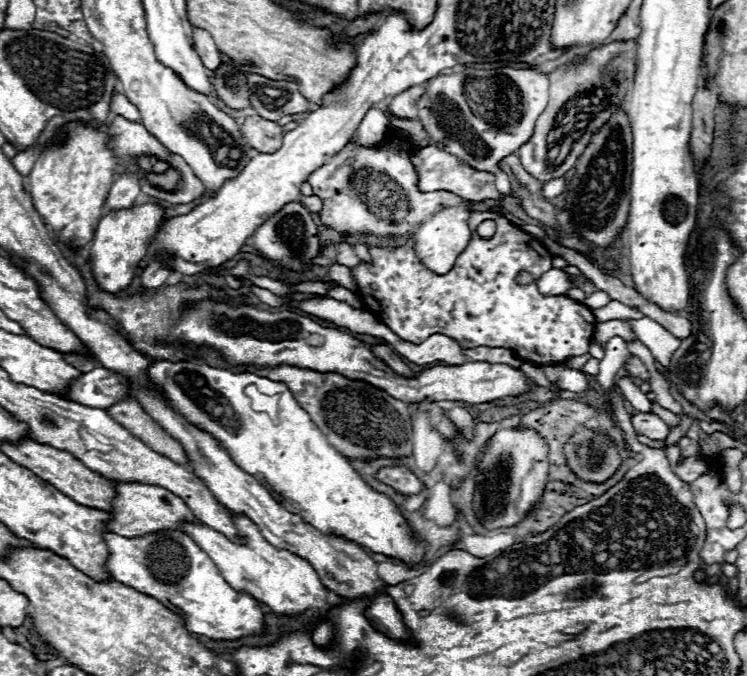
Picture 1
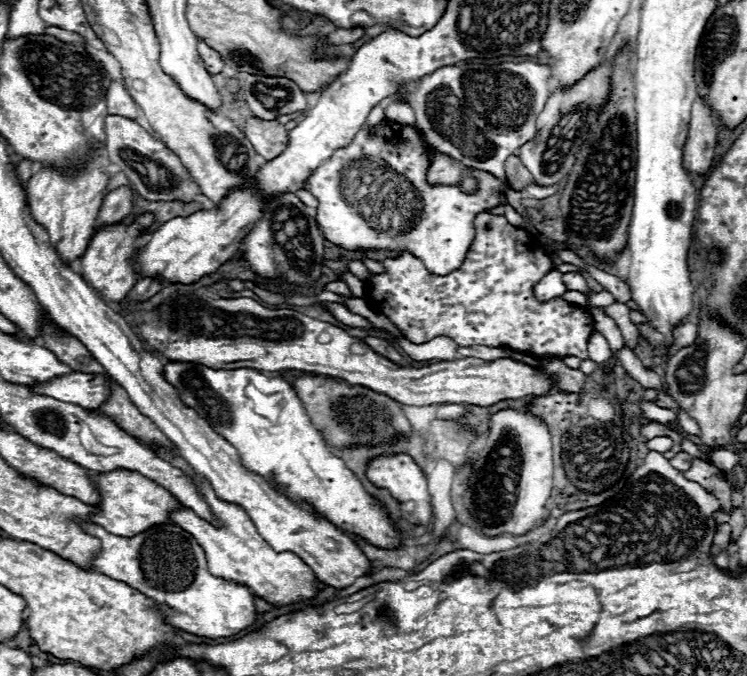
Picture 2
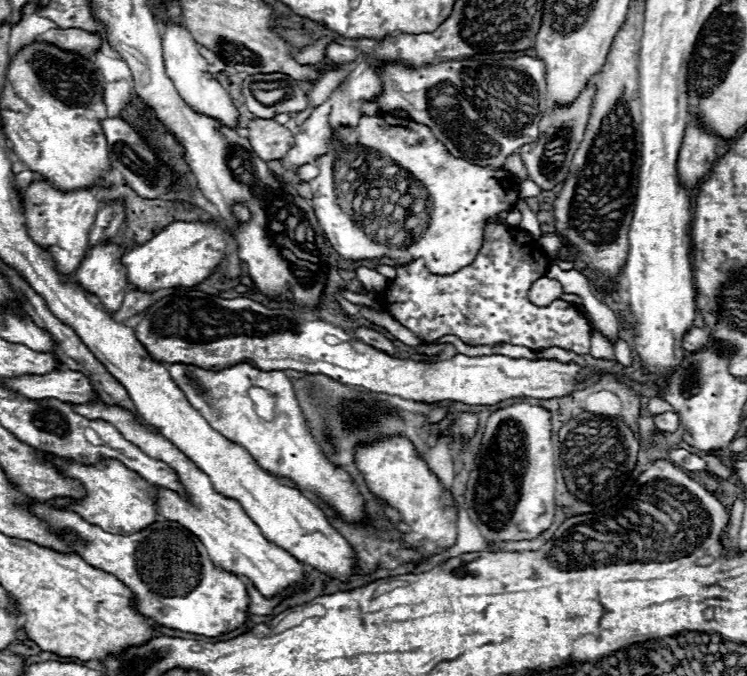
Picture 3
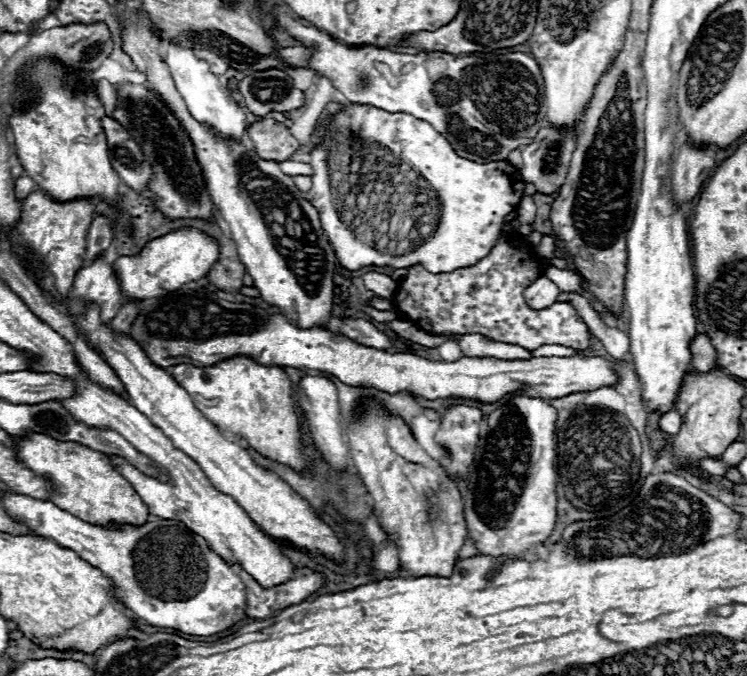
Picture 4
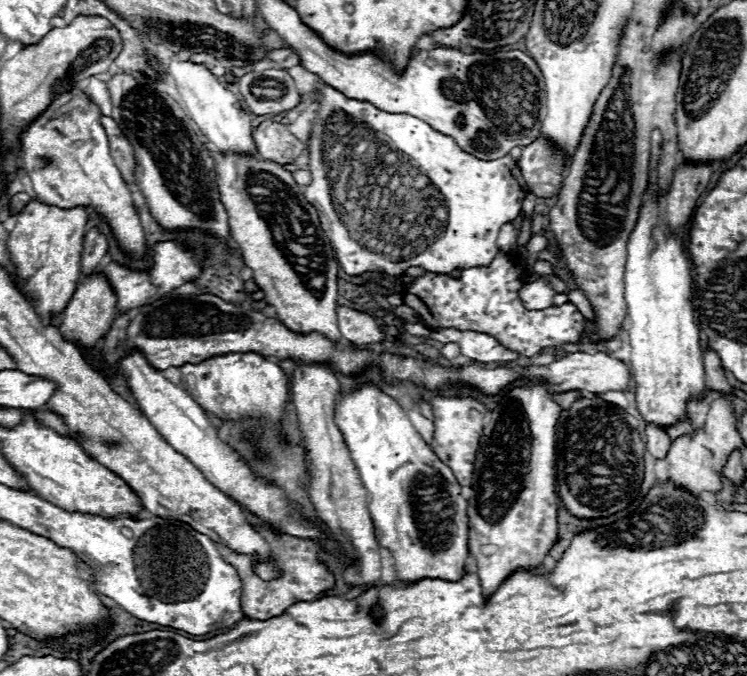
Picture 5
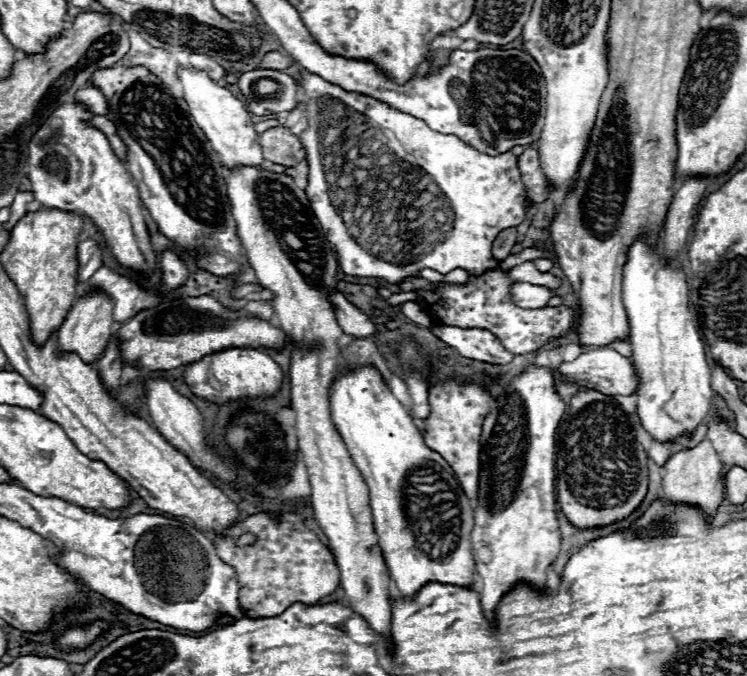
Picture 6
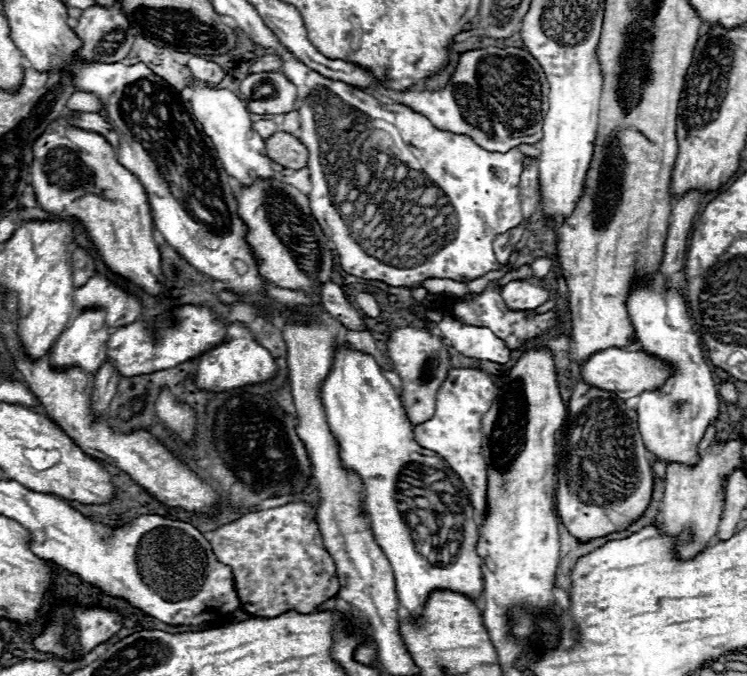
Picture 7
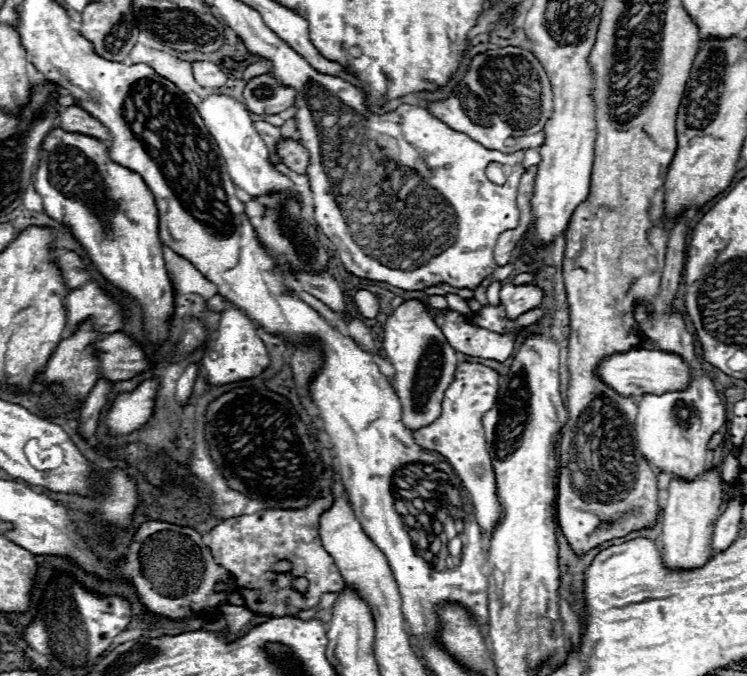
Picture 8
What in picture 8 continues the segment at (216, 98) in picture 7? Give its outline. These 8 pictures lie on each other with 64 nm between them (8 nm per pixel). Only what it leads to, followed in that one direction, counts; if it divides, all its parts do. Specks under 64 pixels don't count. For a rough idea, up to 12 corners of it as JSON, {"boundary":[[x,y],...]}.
{"boundary":[[226,94],[196,104],[226,172],[250,196],[290,190],[250,112]]}

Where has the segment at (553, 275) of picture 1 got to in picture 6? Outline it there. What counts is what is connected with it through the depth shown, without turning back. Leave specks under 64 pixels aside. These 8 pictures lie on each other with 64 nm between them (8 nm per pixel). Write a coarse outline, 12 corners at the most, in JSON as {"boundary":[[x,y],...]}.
{"boundary":[[516,282],[514,302],[530,310],[546,308],[552,290]]}

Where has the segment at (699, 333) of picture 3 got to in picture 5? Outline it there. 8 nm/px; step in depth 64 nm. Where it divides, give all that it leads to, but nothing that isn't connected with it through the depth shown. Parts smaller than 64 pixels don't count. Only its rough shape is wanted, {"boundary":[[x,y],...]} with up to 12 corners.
{"boundary":[[712,348],[702,350],[706,384],[730,390],[720,358]]}

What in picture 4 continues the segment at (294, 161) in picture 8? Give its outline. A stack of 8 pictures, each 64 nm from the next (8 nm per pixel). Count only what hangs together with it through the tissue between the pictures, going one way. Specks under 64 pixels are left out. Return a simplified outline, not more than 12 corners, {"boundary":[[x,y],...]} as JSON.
{"boundary":[[272,118],[250,124],[256,154],[288,160],[300,148],[290,130]]}

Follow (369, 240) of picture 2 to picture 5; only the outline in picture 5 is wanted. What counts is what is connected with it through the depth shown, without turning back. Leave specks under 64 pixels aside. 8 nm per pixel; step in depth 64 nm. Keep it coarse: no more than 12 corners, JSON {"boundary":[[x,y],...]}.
{"boundary":[[332,86],[310,136],[342,270],[486,266],[528,186]]}

